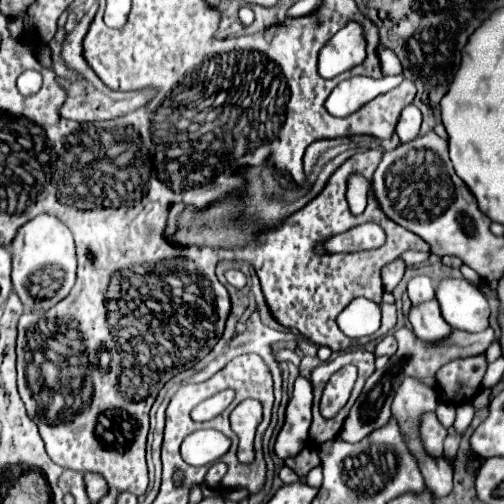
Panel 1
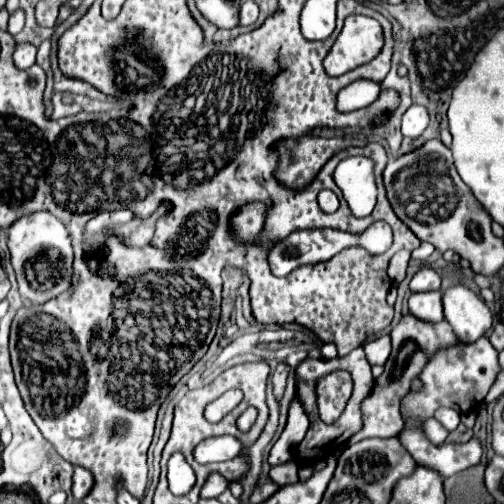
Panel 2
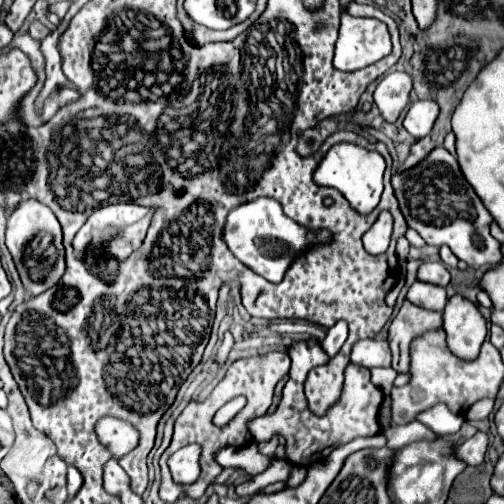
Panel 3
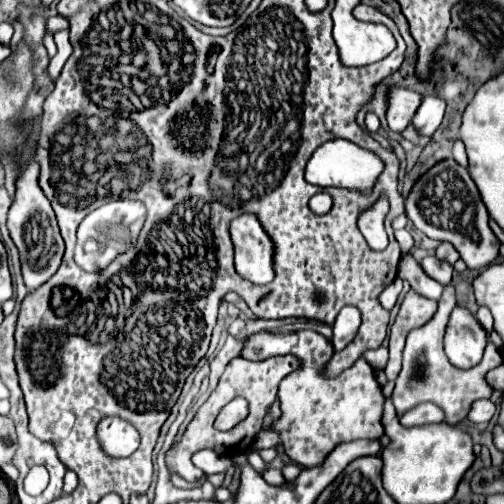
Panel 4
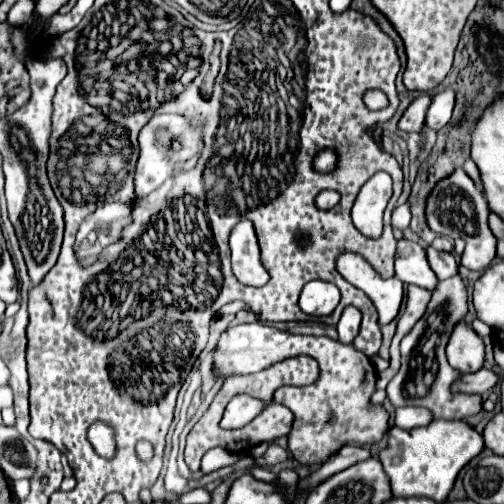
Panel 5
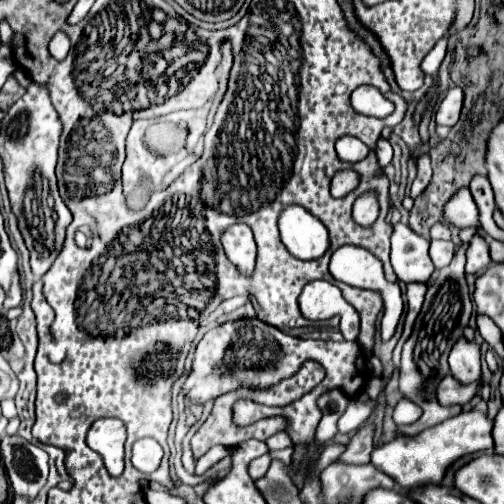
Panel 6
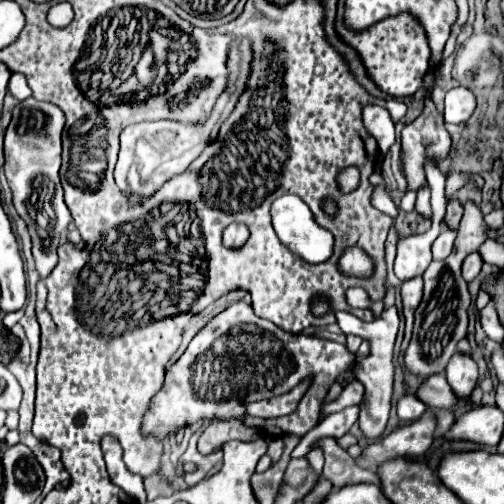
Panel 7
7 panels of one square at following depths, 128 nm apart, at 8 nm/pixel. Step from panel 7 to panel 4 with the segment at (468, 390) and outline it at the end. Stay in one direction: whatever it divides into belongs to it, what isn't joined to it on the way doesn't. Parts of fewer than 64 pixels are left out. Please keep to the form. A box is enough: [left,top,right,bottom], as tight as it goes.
[444,306,486,368]

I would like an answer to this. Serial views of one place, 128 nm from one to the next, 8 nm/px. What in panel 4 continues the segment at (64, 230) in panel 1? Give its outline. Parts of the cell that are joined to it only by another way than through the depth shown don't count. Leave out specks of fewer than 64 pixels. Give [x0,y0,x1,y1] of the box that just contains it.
[8,156,64,290]

